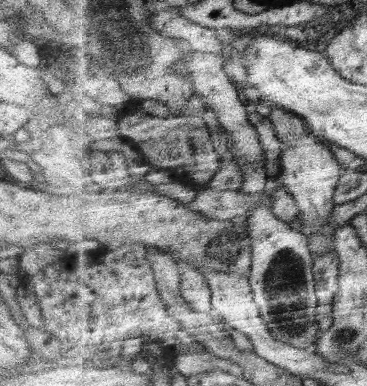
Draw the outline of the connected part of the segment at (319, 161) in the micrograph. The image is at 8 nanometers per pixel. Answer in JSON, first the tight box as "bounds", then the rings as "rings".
{"bounds":[281,133,346,257],"rings":[[[314,133],[307,134],[297,141],[290,141],[287,151],[281,154],[283,174],[282,185],[293,194],[302,211],[301,231],[310,239],[310,248],[315,257],[336,249],[336,233],[339,227],[332,225],[335,196],[340,179],[346,174],[346,167],[339,165],[335,153],[329,149],[323,138]]]}

